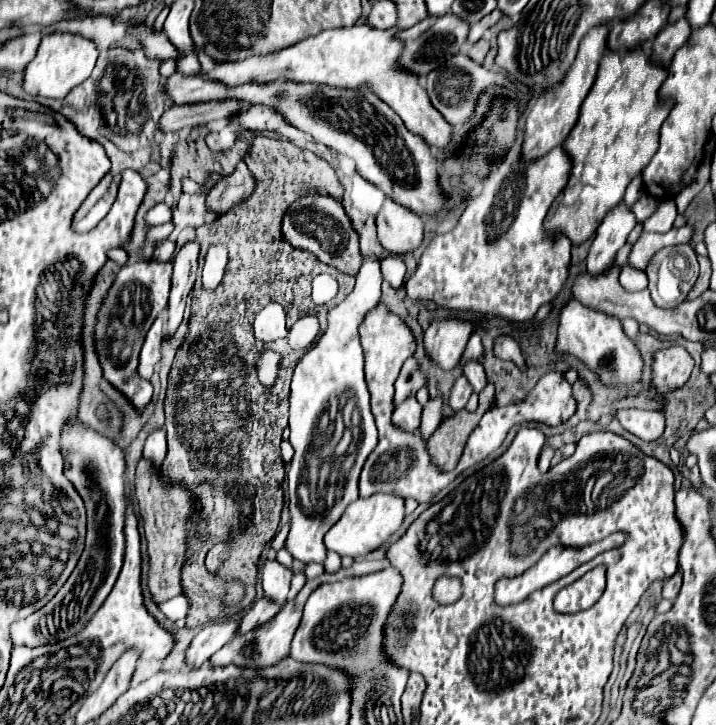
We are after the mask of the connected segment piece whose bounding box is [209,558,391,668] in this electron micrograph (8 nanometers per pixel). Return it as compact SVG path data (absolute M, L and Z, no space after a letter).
M383 558L383 560L361 560L361 562L353 562L353 566L349 566L349 568L341 568L341 570L335 572L335 574L323 574L323 576L319 576L319 578L315 578L315 580L307 580L305 586L301 588L301 592L297 594L297 598L291 600L291 602L287 602L287 604L277 612L277 616L273 616L267 624L263 624L263 626L259 626L259 628L255 628L255 630L251 630L251 632L247 632L247 634L243 634L243 636L239 636L239 638L233 638L229 644L223 646L223 650L215 652L209 662L211 662L213 666L235 664L235 666L243 666L243 668L267 668L267 666L275 666L277 662L281 662L281 660L285 660L285 658L289 656L291 640L293 640L293 636L295 636L295 628L299 626L301 614L303 614L303 606L305 606L309 594L311 594L319 584L323 584L323 582L333 582L333 580L343 580L343 578L349 578L349 576L371 574L371 572L383 570L383 568L387 568L387 566L391 566L387 558Z

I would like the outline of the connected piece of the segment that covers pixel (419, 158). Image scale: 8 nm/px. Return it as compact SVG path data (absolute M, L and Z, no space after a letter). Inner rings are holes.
M173 74L169 78L163 78L161 86L167 88L175 104L183 104L183 106L173 106L163 114L161 118L163 132L175 132L185 126L193 128L207 124L209 120L227 118L225 128L221 128L219 132L211 132L207 136L207 146L215 152L233 148L235 140L245 130L275 132L279 126L289 122L291 126L309 134L315 142L325 144L327 148L351 158L355 162L357 172L369 182L373 182L375 186L379 186L391 198L377 214L377 234L381 246L395 256L413 252L421 246L423 220L417 214L435 216L443 212L445 196L437 182L439 178L437 160L431 156L429 146L423 144L423 140L419 140L419 136L415 136L413 132L407 132L407 126L393 112L393 108L389 108L381 98L377 98L369 90L327 88L325 84L295 84L291 80L273 80L271 84L239 84L235 88L223 88L219 80L207 80L203 76L183 76L183 74ZM235 100L247 106L249 104L263 104L263 106L249 106L243 112L239 112L243 106Z

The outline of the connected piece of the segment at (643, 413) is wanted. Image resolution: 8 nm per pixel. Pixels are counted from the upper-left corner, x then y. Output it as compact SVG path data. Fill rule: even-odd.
M623 409L603 416L597 424L607 426L617 418L624 429L645 441L655 441L663 432L663 414L653 410Z

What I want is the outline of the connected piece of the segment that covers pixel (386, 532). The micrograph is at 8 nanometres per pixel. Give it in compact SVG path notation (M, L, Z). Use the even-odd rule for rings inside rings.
M373 494L369 498L359 498L355 500L355 504L349 504L347 512L343 512L339 522L329 528L325 536L325 546L337 552L339 556L351 556L351 558L365 556L377 550L383 542L387 542L387 538L401 526L403 516L405 516L403 498L395 494Z

